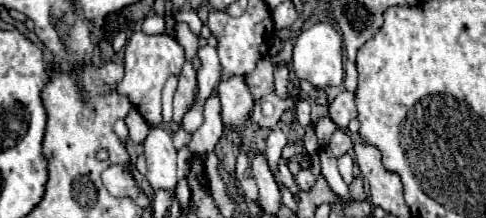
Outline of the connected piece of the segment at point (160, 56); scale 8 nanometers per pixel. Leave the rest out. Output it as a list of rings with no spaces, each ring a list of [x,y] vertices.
[[[133,32],[133,36],[127,42],[125,48],[125,76],[119,82],[117,90],[125,94],[131,104],[139,110],[139,114],[151,124],[159,126],[161,124],[161,92],[169,76],[179,76],[181,68],[185,64],[185,54],[183,46],[169,36],[169,34],[155,34],[149,36],[145,32]]]

